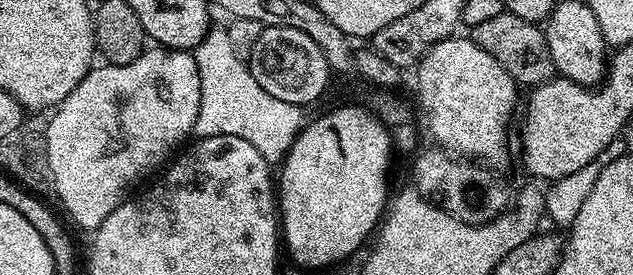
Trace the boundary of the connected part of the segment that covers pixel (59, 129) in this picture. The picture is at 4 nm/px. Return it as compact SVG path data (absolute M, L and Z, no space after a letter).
M152 46L145 52L126 64L101 64L93 67L86 78L82 80L70 92L66 99L53 111L49 117L47 126L47 157L50 161L52 185L55 196L64 203L71 218L82 228L95 230L114 212L118 205L122 204L129 195L128 190L140 180L150 175L154 170L161 168L169 161L169 158L189 139L195 131L198 110L201 106L201 76L198 74L198 66L195 55L185 49L170 49L163 46Z

